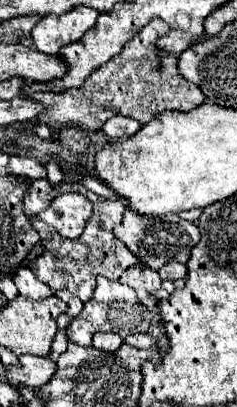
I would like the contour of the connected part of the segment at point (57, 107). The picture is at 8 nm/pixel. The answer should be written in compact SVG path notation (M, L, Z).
M152 19L138 35L126 41L122 53L96 69L82 87L66 89L62 93L34 93L30 99L36 99L44 105L44 113L38 117L38 123L46 125L80 125L86 129L102 129L108 117L124 115L148 123L154 115L162 111L192 111L204 103L204 93L198 85L186 81L176 67L174 55L160 53L154 41L168 31L168 25L162 19Z

